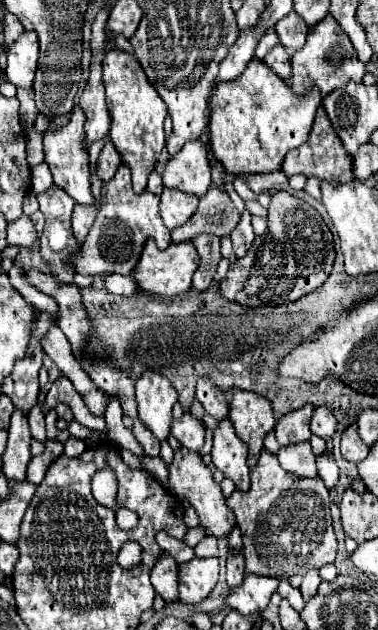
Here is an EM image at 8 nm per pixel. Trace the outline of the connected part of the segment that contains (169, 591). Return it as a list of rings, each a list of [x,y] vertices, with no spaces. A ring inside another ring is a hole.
[[[164,555],[158,559],[158,563],[152,569],[152,587],[154,591],[166,601],[166,603],[174,603],[178,601],[178,567],[176,561],[172,559],[172,555]]]

